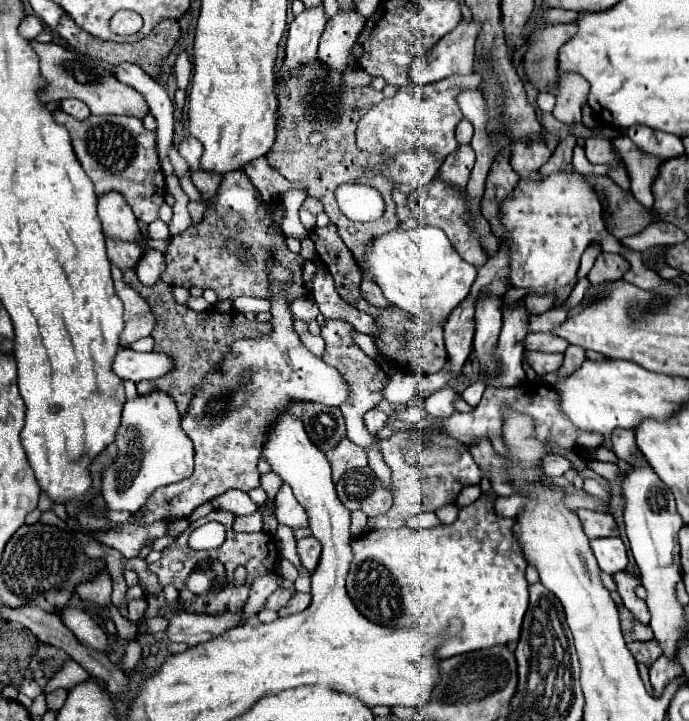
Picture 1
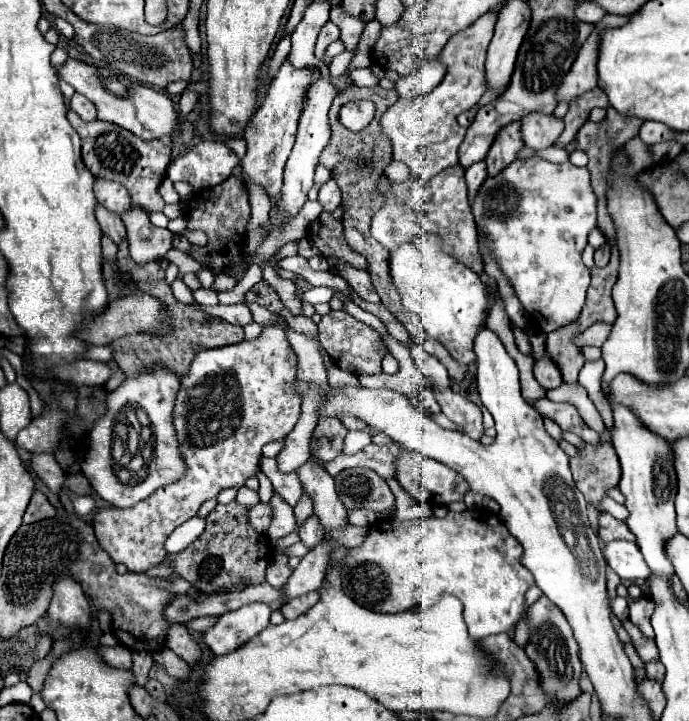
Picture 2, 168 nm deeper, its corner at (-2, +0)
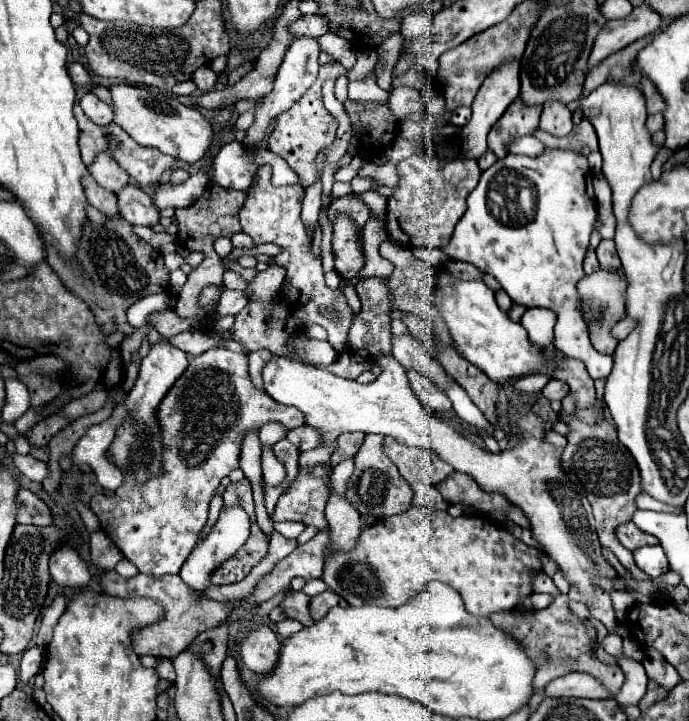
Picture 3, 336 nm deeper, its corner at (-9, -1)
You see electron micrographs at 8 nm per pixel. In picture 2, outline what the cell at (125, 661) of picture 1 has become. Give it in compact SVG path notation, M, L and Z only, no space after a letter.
M102 646L98 652L100 652L100 656L102 656L110 666L124 668L124 670L130 670L130 668L132 668L132 652L126 650L126 648L122 648L122 646L114 646L114 648Z

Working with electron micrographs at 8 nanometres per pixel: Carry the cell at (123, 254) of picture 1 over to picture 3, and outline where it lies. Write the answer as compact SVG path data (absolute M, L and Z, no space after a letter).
M87 177L83 185L85 185L87 199L89 199L89 203L95 209L99 209L101 213L105 213L107 219L119 219L121 217L119 215L119 207L117 207L117 197L111 191L99 187L91 177Z

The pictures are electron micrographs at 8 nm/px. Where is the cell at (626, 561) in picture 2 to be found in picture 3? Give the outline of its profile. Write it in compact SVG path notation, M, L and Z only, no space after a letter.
M645 545L645 547L639 547L633 551L633 557L635 557L635 565L645 571L651 579L663 575L669 571L669 563L667 563L667 557L663 553L663 549L659 545Z

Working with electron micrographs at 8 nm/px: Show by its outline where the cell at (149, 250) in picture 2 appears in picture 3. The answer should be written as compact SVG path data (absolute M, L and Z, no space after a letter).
M127 185L117 195L119 211L125 221L131 225L147 225L155 227L159 223L159 209L155 207L153 199L135 185Z

